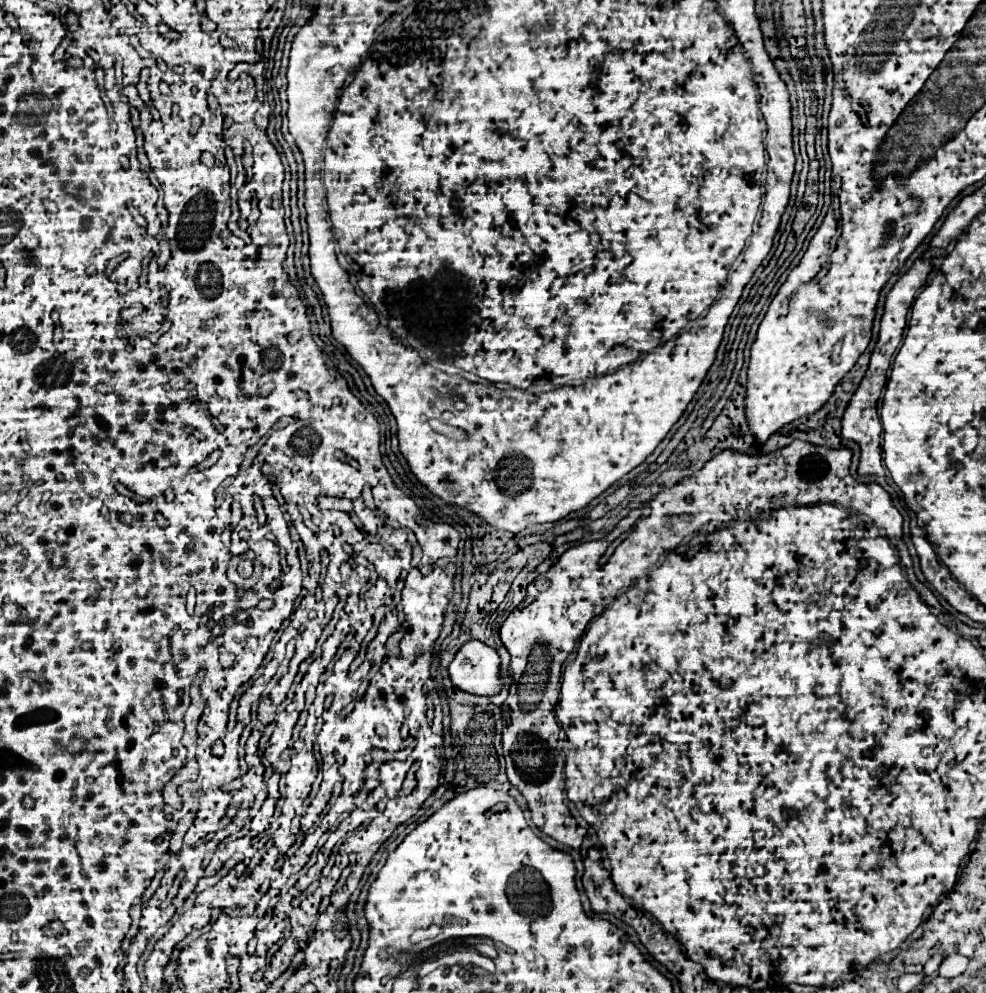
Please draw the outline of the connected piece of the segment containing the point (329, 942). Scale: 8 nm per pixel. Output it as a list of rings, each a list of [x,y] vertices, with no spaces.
[[[317,929],[313,932],[313,937],[310,943],[304,949],[304,955],[311,966],[316,966],[317,963],[329,964],[331,960],[339,960],[340,967],[346,960],[346,953],[352,944],[352,937],[339,939],[334,935],[334,931],[320,931]]]

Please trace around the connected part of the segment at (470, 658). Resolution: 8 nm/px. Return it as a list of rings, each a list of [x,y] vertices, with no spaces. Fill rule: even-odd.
[[[468,640],[460,646],[448,674],[456,688],[470,694],[496,694],[502,686],[500,656],[480,640]]]

